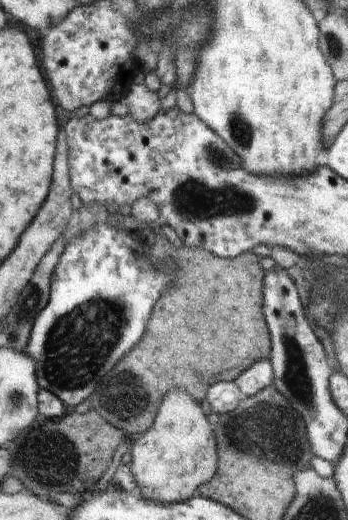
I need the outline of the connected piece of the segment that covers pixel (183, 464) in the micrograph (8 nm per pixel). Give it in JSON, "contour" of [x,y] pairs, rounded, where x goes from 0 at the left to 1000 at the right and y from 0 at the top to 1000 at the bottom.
{"contour":[[[526,746],[486,750],[457,777],[440,817],[374,850],[371,869],[382,908],[402,950],[448,965],[517,965],[566,952],[563,940],[595,929],[626,904],[626,863],[615,817],[583,792],[580,777]]]}

